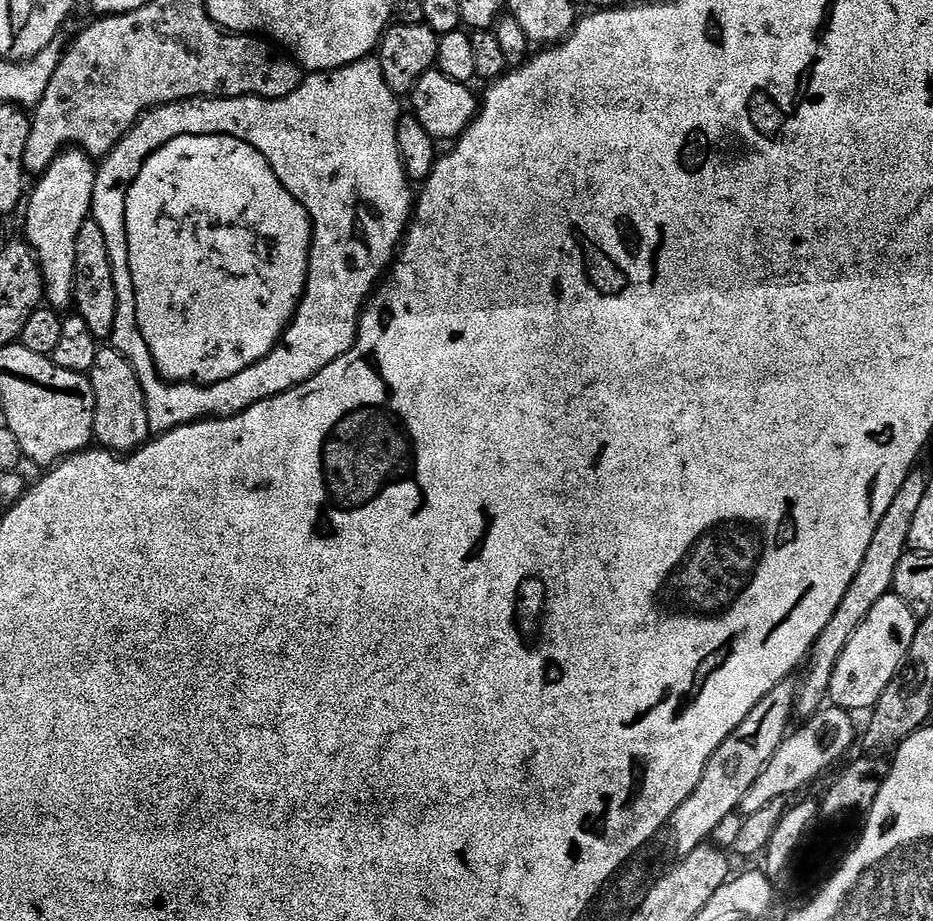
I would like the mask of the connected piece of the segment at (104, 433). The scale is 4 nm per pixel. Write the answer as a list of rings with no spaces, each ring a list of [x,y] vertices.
[[[101,346],[98,358],[94,358],[90,379],[94,390],[95,443],[113,454],[131,454],[144,447],[150,439],[148,403],[132,363],[115,346]]]

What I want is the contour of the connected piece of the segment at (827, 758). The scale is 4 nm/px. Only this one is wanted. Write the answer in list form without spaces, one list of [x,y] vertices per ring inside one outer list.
[[[835,706],[821,707],[816,715],[807,717],[801,723],[804,725],[797,732],[795,729],[791,734],[785,736],[782,746],[778,746],[774,758],[770,758],[766,770],[762,770],[762,774],[758,774],[754,786],[750,786],[750,790],[746,790],[746,798],[742,798],[739,811],[747,814],[763,808],[772,808],[775,800],[780,800],[783,796],[788,796],[791,792],[796,792],[799,788],[814,783],[827,768],[834,767],[833,769],[835,769],[845,759],[843,756],[847,754],[852,739],[855,736],[857,739],[858,728],[856,732],[852,720],[853,717],[843,708]]]

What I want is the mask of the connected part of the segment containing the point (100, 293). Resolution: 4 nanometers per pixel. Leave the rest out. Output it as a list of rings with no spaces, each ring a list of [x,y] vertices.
[[[94,218],[82,222],[82,230],[78,230],[78,243],[74,249],[72,302],[75,315],[83,318],[90,334],[94,334],[94,338],[101,342],[111,341],[118,314],[118,290],[114,282],[110,250],[106,246],[106,234],[102,234],[102,226],[98,226]]]

